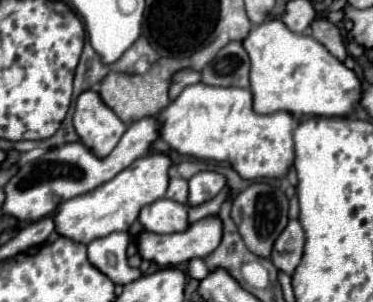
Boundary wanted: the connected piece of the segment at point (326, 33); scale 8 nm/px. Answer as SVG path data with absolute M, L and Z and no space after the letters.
M319 20L319 22L313 22L311 24L311 34L315 40L319 40L333 56L337 56L342 62L347 57L347 50L345 50L345 40L343 40L343 34L341 30L331 24L329 20Z

